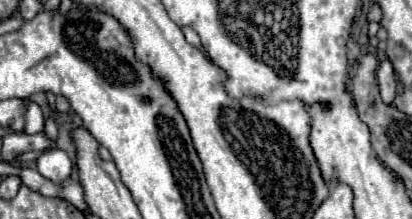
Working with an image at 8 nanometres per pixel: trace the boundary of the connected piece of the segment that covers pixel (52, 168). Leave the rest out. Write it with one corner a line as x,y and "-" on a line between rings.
59,148
49,150
49,152
45,152
45,154
41,154
41,156
37,158
37,170
39,170
45,178
49,178
49,180
53,180
53,182
63,182
63,180
67,180
69,174
71,174
71,166
73,166
73,164
71,164
67,152
63,152
63,150
59,150

